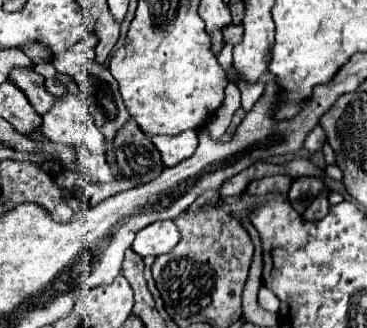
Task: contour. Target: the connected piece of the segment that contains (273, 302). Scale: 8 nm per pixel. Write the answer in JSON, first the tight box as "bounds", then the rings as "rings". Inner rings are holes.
{"bounds":[259,288,279,312],"rings":[[[261,288],[259,290],[259,306],[263,308],[263,310],[269,310],[269,312],[279,312],[279,300],[277,300],[277,296],[269,290],[269,288]]]}

